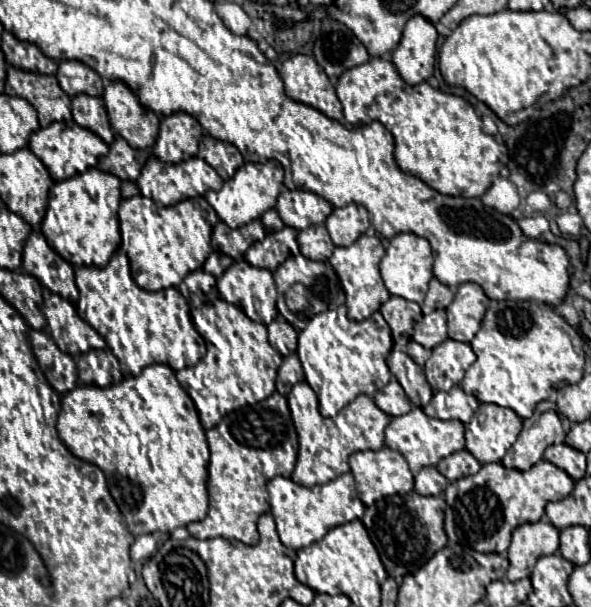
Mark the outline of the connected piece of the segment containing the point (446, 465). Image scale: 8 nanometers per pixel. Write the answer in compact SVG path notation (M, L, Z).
M466 449L452 453L450 457L444 457L438 463L438 471L448 479L448 481L456 481L464 475L474 475L478 473L482 465L474 459L474 455L470 455Z

